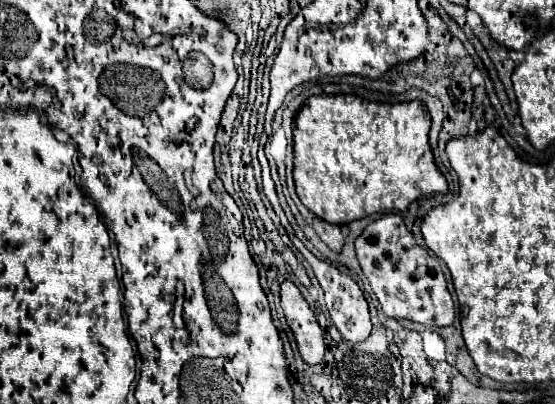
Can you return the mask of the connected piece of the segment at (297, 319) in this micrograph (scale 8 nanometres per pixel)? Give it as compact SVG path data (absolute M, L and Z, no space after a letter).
M284 280L280 284L280 298L284 316L294 332L302 358L308 364L318 364L324 358L326 344L314 312L310 310L308 302L304 300L304 296L300 294L300 290L292 280Z

